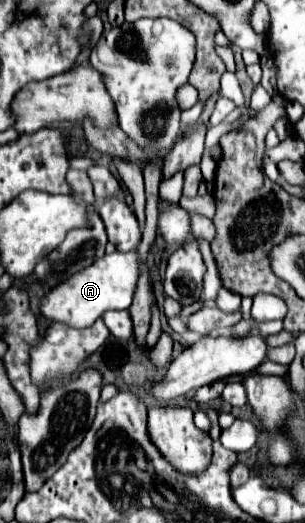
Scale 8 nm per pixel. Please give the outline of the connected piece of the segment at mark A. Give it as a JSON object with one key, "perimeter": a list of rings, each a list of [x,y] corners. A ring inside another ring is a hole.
{"perimeter":[[[137,251],[109,253],[97,259],[93,265],[85,267],[83,271],[77,271],[75,275],[71,275],[71,279],[65,279],[63,283],[59,283],[55,291],[45,293],[39,301],[39,311],[47,321],[53,321],[53,323],[65,323],[71,327],[93,325],[99,317],[103,317],[105,311],[129,309],[137,287],[139,271],[141,271],[141,265],[139,265]]]}

